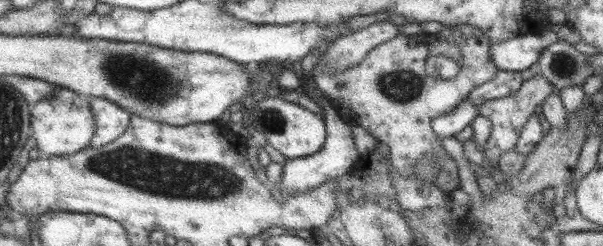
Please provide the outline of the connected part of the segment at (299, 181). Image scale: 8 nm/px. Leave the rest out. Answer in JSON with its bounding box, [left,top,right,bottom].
[277,97,360,196]

